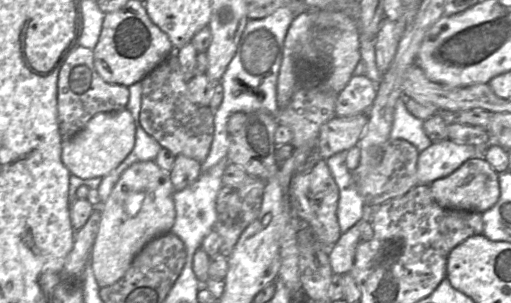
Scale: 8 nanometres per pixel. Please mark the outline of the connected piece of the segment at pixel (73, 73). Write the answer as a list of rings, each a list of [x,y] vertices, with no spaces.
[[[76,47],[65,59],[58,74],[57,111],[62,143],[81,131],[97,113],[125,109],[128,101],[128,87],[107,83],[98,74],[94,66],[93,50]]]

